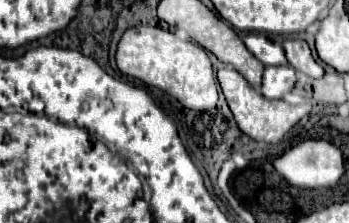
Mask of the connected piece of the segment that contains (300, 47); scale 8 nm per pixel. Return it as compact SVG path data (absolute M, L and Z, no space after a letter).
M286 40L284 52L286 52L290 66L294 66L296 70L300 70L312 78L324 76L324 68L312 58L312 52L310 52L310 46L306 44L306 40Z

